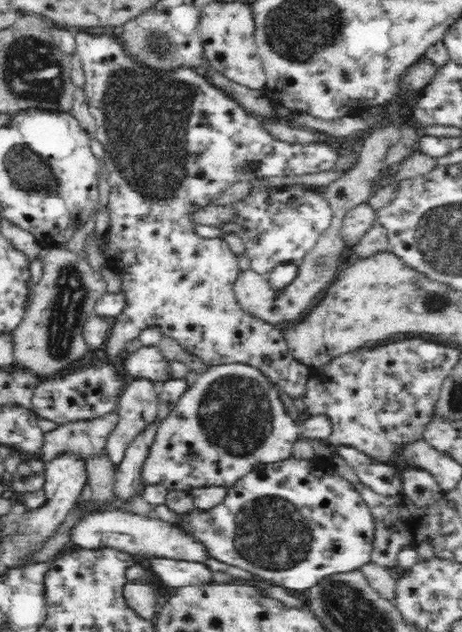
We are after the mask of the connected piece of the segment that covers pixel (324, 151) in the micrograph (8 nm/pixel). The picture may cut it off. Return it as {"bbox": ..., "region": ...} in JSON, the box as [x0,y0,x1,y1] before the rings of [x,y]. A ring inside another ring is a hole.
{"bbox":[75,32,339,399],"region":[[[79,32],[75,35],[78,54],[82,68],[84,69],[84,91],[89,111],[95,119],[97,130],[92,137],[97,139],[104,148],[104,156],[101,161],[107,169],[110,191],[108,196],[108,209],[110,224],[106,233],[102,237],[104,253],[108,258],[109,265],[115,273],[121,277],[120,292],[125,298],[123,311],[111,320],[110,330],[107,339],[99,351],[111,361],[121,360],[125,356],[125,345],[128,341],[138,337],[140,331],[147,327],[159,326],[162,335],[176,339],[182,346],[185,346],[189,353],[199,357],[205,365],[216,366],[221,364],[241,363],[257,368],[269,381],[277,388],[284,391],[292,399],[302,399],[305,382],[310,374],[310,367],[296,360],[289,349],[287,349],[286,339],[280,327],[275,327],[272,323],[247,313],[239,305],[234,296],[234,281],[241,272],[235,253],[231,251],[229,243],[223,237],[207,238],[197,232],[197,220],[195,214],[203,207],[211,205],[227,187],[237,183],[237,181],[253,182],[267,179],[268,177],[285,177],[285,175],[305,175],[332,169],[333,162],[338,158],[339,151],[326,143],[293,143],[273,137],[264,127],[264,123],[257,116],[248,112],[237,100],[231,98],[226,92],[213,86],[206,77],[197,74],[194,70],[179,67],[175,71],[159,71],[147,65],[141,65],[133,60],[131,56],[125,54],[123,46],[116,41],[115,35],[91,35]]]}

